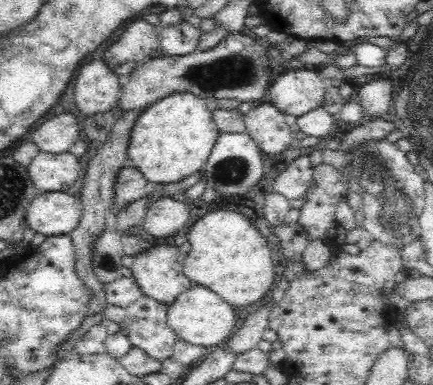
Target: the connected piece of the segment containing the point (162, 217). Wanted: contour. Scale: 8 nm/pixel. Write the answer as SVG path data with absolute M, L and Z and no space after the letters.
M182 197L160 198L148 204L143 229L154 238L176 235L184 225L189 223L188 202Z

